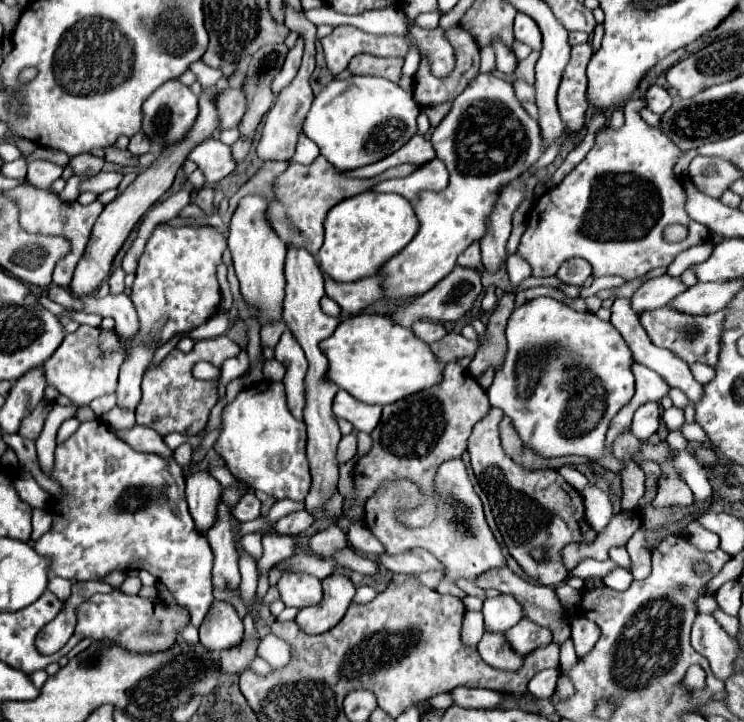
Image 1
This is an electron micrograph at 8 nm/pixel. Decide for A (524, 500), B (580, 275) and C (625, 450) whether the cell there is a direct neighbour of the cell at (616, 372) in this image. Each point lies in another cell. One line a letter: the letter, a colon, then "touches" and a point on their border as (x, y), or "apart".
A: touches (499, 409)
B: apart
C: touches (616, 457)

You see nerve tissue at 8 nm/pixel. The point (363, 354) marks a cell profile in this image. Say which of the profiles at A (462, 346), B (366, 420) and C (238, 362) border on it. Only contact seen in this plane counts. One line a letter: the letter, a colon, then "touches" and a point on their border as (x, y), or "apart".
A: touches (435, 355)
B: touches (359, 399)
C: apart

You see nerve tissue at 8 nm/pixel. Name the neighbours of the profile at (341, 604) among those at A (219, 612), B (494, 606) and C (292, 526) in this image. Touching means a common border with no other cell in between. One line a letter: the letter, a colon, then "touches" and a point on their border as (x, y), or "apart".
A: apart
B: apart
C: apart

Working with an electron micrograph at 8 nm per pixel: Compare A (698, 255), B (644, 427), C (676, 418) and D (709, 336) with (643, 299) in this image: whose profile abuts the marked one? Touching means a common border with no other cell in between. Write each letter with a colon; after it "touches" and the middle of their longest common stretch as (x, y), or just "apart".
A: touches (671, 276)
B: apart
C: apart
D: touches (654, 308)

